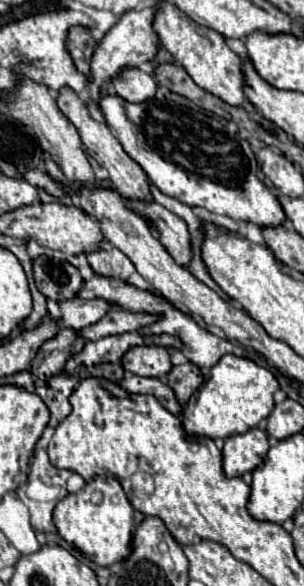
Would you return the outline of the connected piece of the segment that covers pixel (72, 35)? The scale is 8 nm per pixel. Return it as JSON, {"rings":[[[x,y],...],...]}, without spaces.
{"rings":[[[71,26],[67,32],[67,38],[65,38],[65,46],[67,46],[67,52],[69,52],[75,68],[87,76],[91,54],[93,54],[93,48],[97,46],[97,42],[83,30],[83,26]]]}

